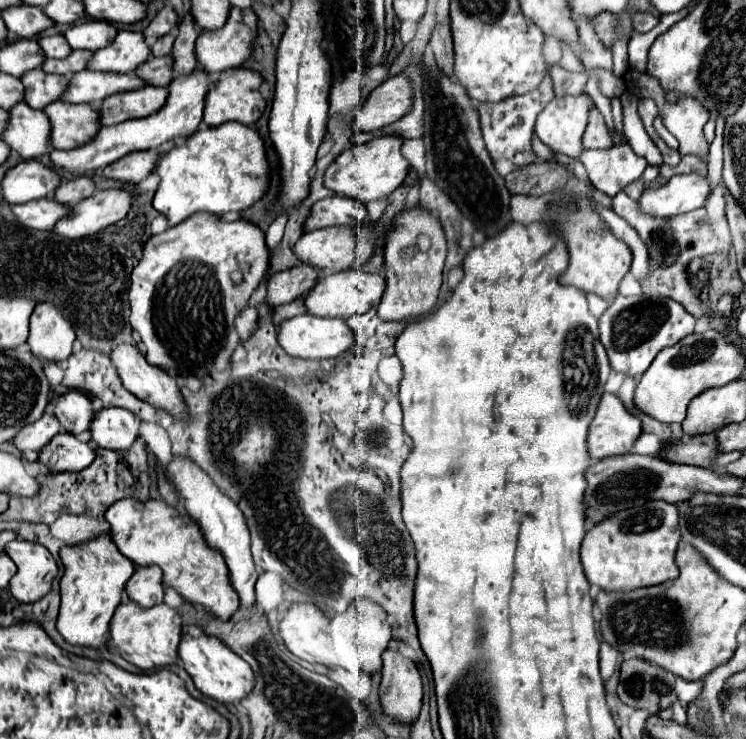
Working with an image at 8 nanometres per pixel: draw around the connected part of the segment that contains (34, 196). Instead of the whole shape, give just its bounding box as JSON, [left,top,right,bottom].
[2,160,60,204]

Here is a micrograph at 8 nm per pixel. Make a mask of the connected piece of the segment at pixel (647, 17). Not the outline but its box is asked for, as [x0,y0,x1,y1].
[632,12,658,32]

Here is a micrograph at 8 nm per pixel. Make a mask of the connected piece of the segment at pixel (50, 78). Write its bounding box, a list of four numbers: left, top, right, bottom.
[22,70,68,110]

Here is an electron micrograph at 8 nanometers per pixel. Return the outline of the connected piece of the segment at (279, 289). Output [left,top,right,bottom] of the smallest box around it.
[264,264,318,308]

